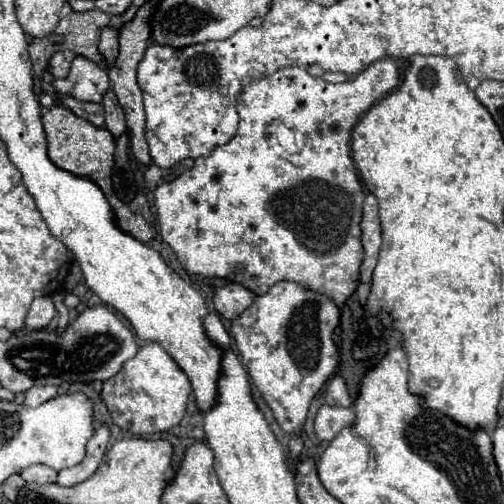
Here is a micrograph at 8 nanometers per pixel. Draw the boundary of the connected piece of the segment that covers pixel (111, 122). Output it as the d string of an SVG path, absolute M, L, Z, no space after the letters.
M109 90L106 95L104 95L104 101L102 101L102 103L104 103L104 110L106 111L104 113L104 127L106 127L114 137L120 137L124 131L127 131L126 120L123 109L112 90Z

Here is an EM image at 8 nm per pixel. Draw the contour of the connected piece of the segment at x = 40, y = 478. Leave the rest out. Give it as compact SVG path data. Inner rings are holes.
M42 463L26 467L20 475L24 481L30 481L30 483L56 483L58 479L58 473L52 467L42 465Z

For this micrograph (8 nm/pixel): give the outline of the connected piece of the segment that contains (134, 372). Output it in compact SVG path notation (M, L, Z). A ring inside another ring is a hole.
M158 343L140 347L138 355L126 361L122 371L102 385L102 397L114 423L132 435L166 433L168 429L176 427L186 413L190 393L190 379Z

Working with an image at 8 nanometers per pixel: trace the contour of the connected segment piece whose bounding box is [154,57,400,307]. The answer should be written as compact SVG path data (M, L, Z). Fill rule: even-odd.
M380 59L368 65L362 73L356 75L346 75L340 71L324 71L320 65L313 67L284 67L278 69L276 73L256 79L248 83L240 95L238 95L238 115L240 115L240 125L236 135L226 143L220 145L212 151L212 157L198 157L194 159L194 167L176 177L170 183L162 183L154 191L154 205L156 205L158 225L160 225L160 235L162 239L172 247L176 253L178 261L188 273L198 273L204 277L222 277L236 281L244 287L248 287L256 295L264 295L274 283L278 281L294 281L300 287L306 287L310 291L316 291L320 295L330 297L338 307L344 305L344 301L356 291L358 285L358 273L360 273L360 263L364 257L362 243L360 243L360 219L362 219L362 203L364 203L364 189L356 171L356 165L350 157L350 137L352 129L378 99L386 97L400 85L400 67L396 59Z

